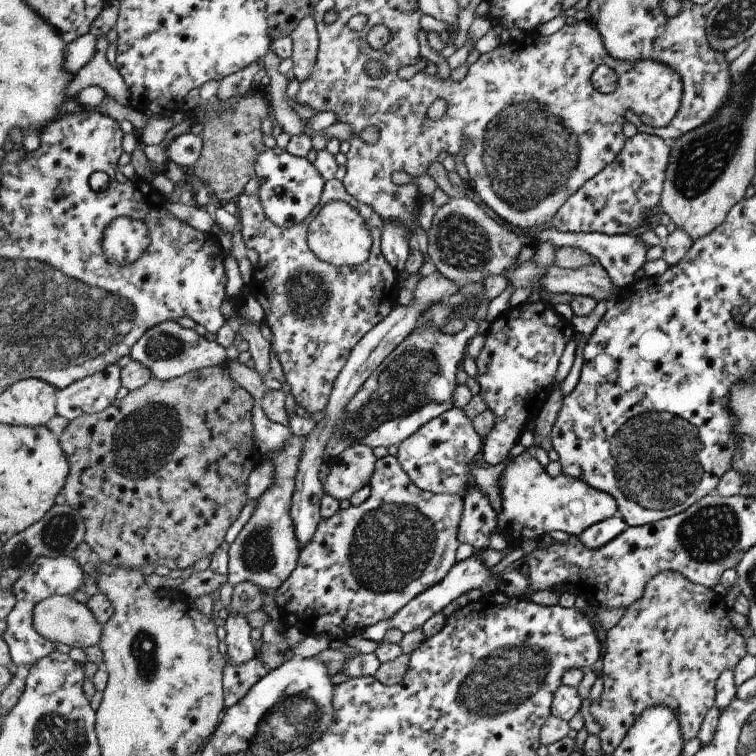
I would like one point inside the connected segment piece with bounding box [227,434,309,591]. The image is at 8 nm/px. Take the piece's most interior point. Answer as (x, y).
(266, 551)

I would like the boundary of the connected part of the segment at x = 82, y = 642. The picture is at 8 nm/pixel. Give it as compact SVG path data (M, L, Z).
M54 594L42 600L34 610L34 625L51 644L61 642L84 650L87 646L99 646L102 641L103 624L95 618L90 607L79 603L71 595Z

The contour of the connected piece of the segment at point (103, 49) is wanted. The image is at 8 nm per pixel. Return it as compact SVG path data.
M106 36L99 37L94 57L73 77L70 87L66 88L67 96L75 99L85 87L99 85L123 106L131 107L131 89L126 86L118 67L113 68L107 60L107 48L109 40Z

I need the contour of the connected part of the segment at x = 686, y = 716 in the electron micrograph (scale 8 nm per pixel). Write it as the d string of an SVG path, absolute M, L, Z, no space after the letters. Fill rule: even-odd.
M661 572L646 582L642 596L633 601L620 621L607 631L603 641L603 692L598 699L584 700L580 710L588 731L598 736L606 754L613 754L618 749L638 716L651 707L667 707L677 716L684 742L696 737L707 711L714 706L718 674L733 670L746 655L745 640L727 617L729 607L724 597L723 592L692 583L678 572Z

